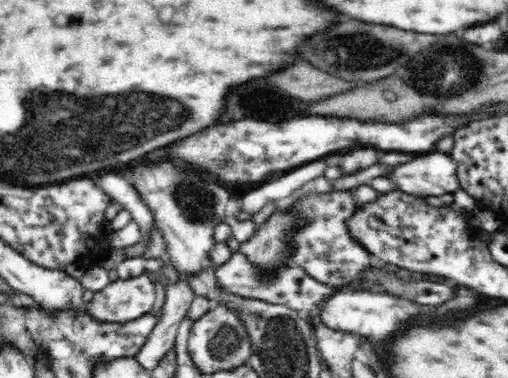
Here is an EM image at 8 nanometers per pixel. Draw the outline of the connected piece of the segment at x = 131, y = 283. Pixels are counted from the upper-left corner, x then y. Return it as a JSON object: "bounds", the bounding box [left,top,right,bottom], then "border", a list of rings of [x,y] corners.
{"bounds":[84,272,155,323],"border":[[[144,272],[128,280],[118,278],[109,282],[109,285],[101,291],[94,292],[92,300],[85,303],[84,309],[100,322],[127,323],[141,317],[143,313],[149,313],[153,303],[155,303],[155,283],[151,282],[151,278]]]}

